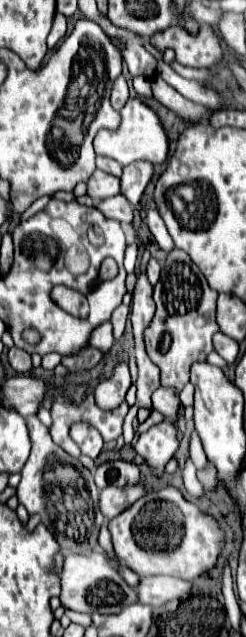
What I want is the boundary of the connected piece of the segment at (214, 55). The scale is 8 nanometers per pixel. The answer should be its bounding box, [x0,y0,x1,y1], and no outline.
[151,23,223,68]

